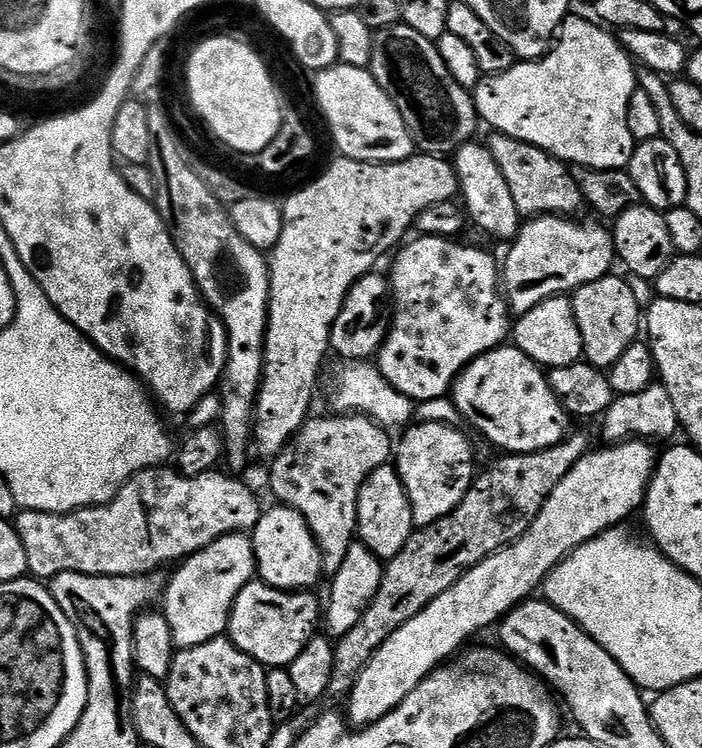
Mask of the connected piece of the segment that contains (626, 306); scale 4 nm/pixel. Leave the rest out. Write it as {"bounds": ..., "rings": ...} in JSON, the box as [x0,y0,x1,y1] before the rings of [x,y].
{"bounds":[570,274,642,370],"rings":[[[609,274],[598,278],[598,282],[590,282],[586,286],[576,289],[570,296],[574,318],[578,322],[578,330],[582,334],[583,359],[601,370],[612,368],[614,362],[618,362],[618,358],[622,358],[626,346],[634,343],[642,332],[642,304],[640,308],[640,300],[636,297],[635,290],[622,277],[616,275]]]}

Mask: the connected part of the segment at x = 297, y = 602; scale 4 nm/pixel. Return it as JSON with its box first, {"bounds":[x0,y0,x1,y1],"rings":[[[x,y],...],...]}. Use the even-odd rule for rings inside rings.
{"bounds":[227,582,322,669],"rings":[[[263,582],[248,584],[241,590],[234,602],[232,615],[228,617],[227,635],[232,644],[238,646],[238,650],[250,654],[250,658],[263,664],[265,669],[287,668],[294,662],[294,658],[298,658],[298,654],[302,654],[302,646],[306,646],[306,642],[317,635],[316,623],[319,625],[322,620],[322,604],[321,601],[319,604],[312,595],[313,593],[308,590],[283,592]]]}

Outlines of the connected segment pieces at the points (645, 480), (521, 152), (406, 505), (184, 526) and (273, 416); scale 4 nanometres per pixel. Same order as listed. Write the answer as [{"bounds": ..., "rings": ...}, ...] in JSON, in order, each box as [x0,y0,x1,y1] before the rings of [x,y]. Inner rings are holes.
[{"bounds":[346,440,658,726],"rings":[[[621,440],[609,443],[608,448],[589,450],[581,460],[554,486],[550,498],[542,506],[538,518],[512,544],[507,544],[502,550],[490,554],[478,566],[474,566],[450,590],[438,594],[430,606],[426,606],[406,626],[394,630],[386,642],[370,658],[370,662],[362,670],[362,674],[357,676],[351,685],[352,693],[348,696],[348,712],[346,718],[351,725],[363,726],[378,722],[390,710],[394,710],[414,690],[420,685],[430,673],[437,668],[447,665],[465,647],[471,636],[476,636],[479,632],[484,632],[488,627],[499,625],[504,615],[511,612],[513,608],[523,604],[525,600],[533,595],[532,592],[541,587],[544,579],[555,570],[561,562],[569,556],[578,546],[590,542],[596,536],[602,535],[610,529],[623,525],[627,516],[632,516],[641,511],[644,496],[648,493],[648,483],[652,481],[652,475],[656,472],[656,461],[658,452],[655,452],[653,445],[647,440]]]},{"bounds":[486,132,585,217],"rings":[[[492,132],[486,140],[490,154],[494,154],[494,162],[498,162],[498,170],[506,177],[506,186],[510,186],[510,194],[514,197],[514,206],[518,206],[521,217],[567,216],[576,214],[579,208],[585,207],[582,194],[572,177],[572,168],[551,156],[538,146],[530,146],[530,142],[522,142],[518,138],[510,138],[501,132]]]},{"bounds":[356,463,416,562],"rings":[[[391,463],[378,466],[378,470],[371,472],[362,482],[362,490],[358,494],[358,522],[356,535],[359,543],[370,550],[381,562],[393,560],[402,546],[410,542],[416,528],[414,514],[410,510],[410,498],[406,494],[406,486],[402,486],[402,478]]]},{"bounds":[18,466,262,582],"rings":[[[168,466],[147,468],[129,478],[118,490],[116,498],[106,506],[78,508],[74,514],[21,515],[18,531],[22,550],[26,550],[28,572],[41,582],[51,581],[53,576],[67,572],[91,576],[156,574],[163,564],[175,565],[181,558],[192,556],[199,549],[210,546],[212,540],[230,532],[251,533],[260,521],[262,505],[259,498],[246,485],[236,484],[235,475],[220,475],[182,476],[174,474]]]},{"bounds":[250,154,460,462],"rings":[[[413,154],[409,160],[393,164],[336,158],[313,184],[298,189],[288,201],[283,201],[282,238],[278,238],[276,247],[270,253],[264,377],[260,379],[260,393],[256,395],[250,441],[255,455],[257,452],[264,462],[277,456],[310,419],[311,412],[308,411],[316,396],[316,383],[320,380],[324,359],[330,356],[332,327],[346,302],[346,294],[350,294],[352,287],[369,275],[375,269],[372,267],[409,235],[408,231],[413,231],[418,214],[422,214],[426,206],[434,206],[434,202],[455,201],[459,191],[460,183],[453,161],[442,156]]]}]

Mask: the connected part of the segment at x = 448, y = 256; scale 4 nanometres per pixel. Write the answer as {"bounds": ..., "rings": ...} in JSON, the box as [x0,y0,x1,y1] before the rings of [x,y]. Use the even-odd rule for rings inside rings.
{"bounds":[374,235,510,402],"rings":[[[417,235],[415,239],[409,239],[395,253],[396,261],[390,275],[390,300],[394,307],[390,312],[388,336],[374,364],[394,390],[413,402],[419,402],[440,400],[447,392],[449,395],[457,376],[469,362],[501,347],[509,339],[510,309],[502,291],[501,265],[490,253],[472,244],[459,244],[459,239],[446,236]]]}

